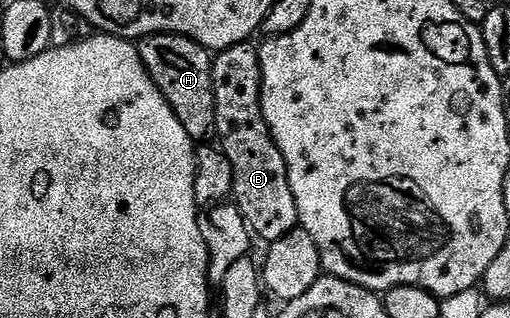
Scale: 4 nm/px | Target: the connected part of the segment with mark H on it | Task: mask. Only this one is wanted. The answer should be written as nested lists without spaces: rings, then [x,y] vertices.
[[[149,35],[137,44],[140,61],[152,77],[156,89],[164,93],[168,105],[180,117],[180,125],[192,136],[214,127],[214,90],[212,89],[212,55],[183,35]]]

